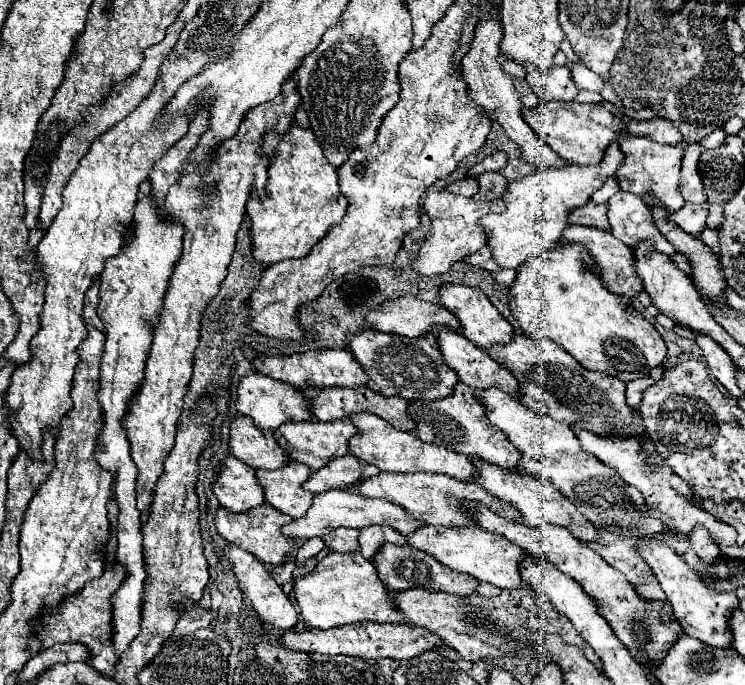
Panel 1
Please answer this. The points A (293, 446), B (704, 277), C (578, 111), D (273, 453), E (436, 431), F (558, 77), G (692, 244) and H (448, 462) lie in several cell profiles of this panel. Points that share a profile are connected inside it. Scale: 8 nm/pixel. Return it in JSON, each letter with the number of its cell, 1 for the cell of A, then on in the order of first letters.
{"A":1,"B":2,"C":3,"D":4,"E":5,"F":6,"G":2,"H":7}

